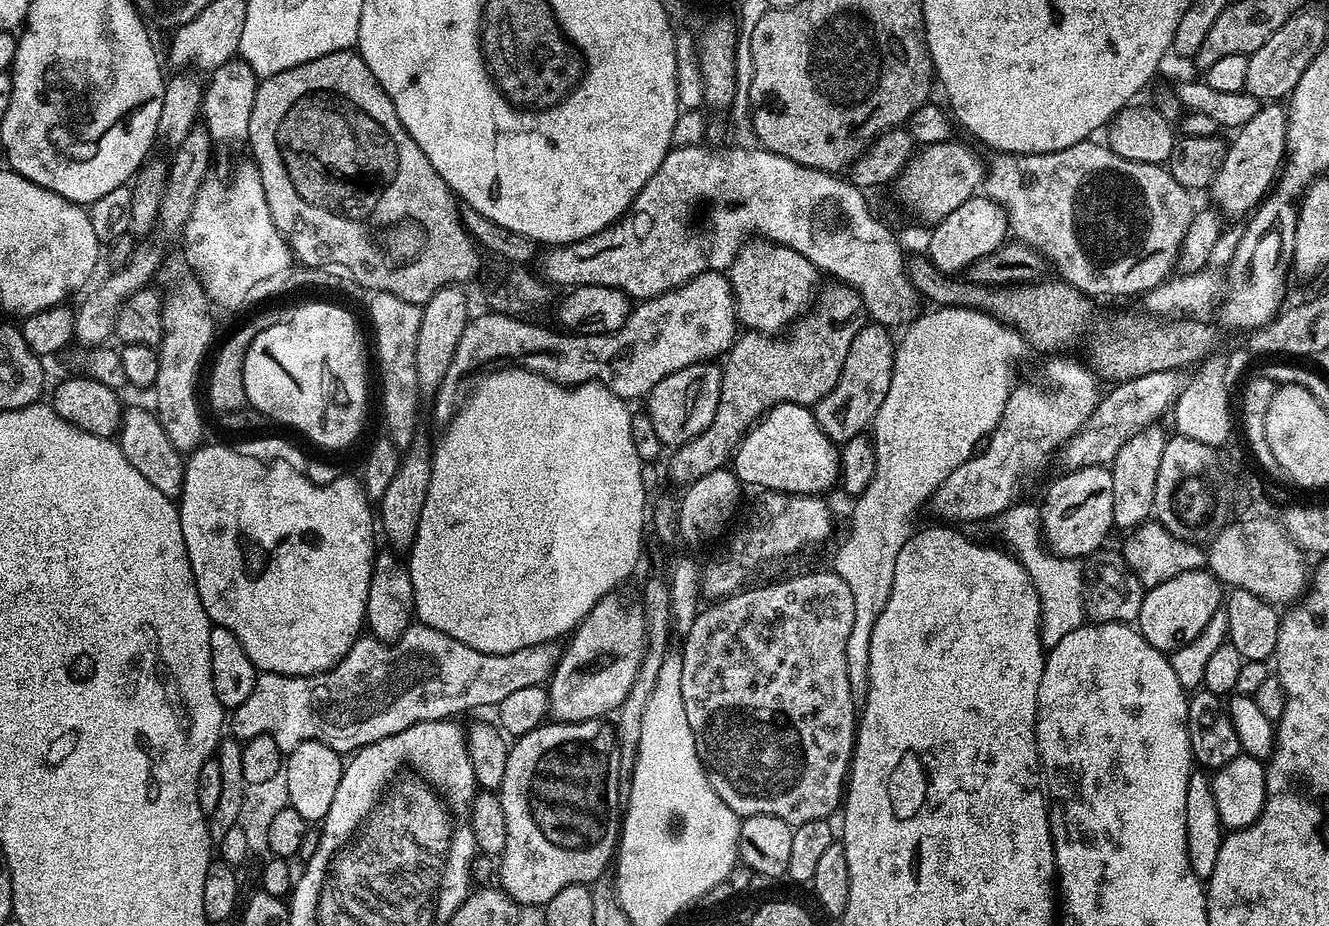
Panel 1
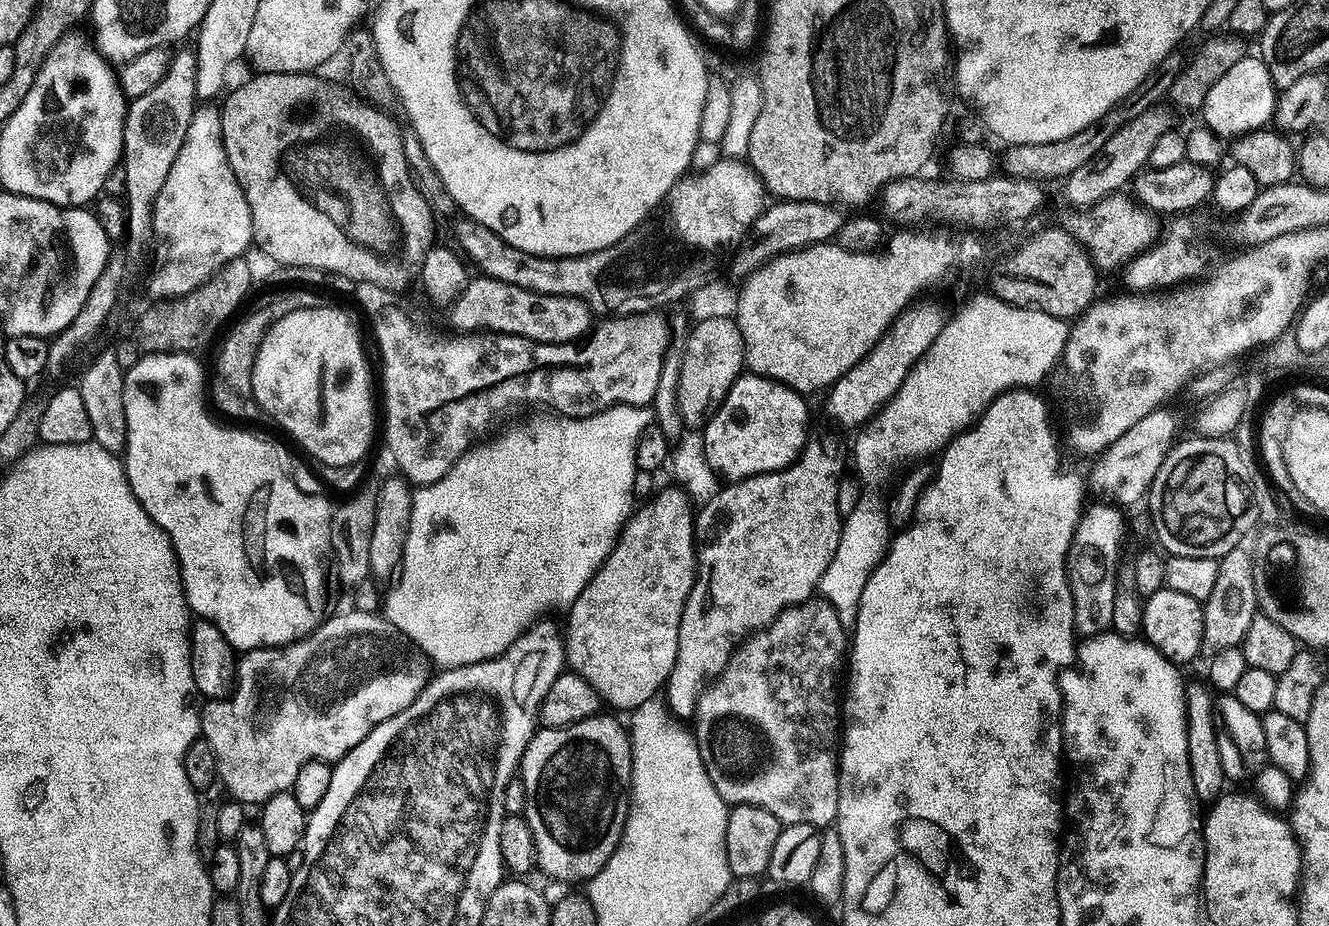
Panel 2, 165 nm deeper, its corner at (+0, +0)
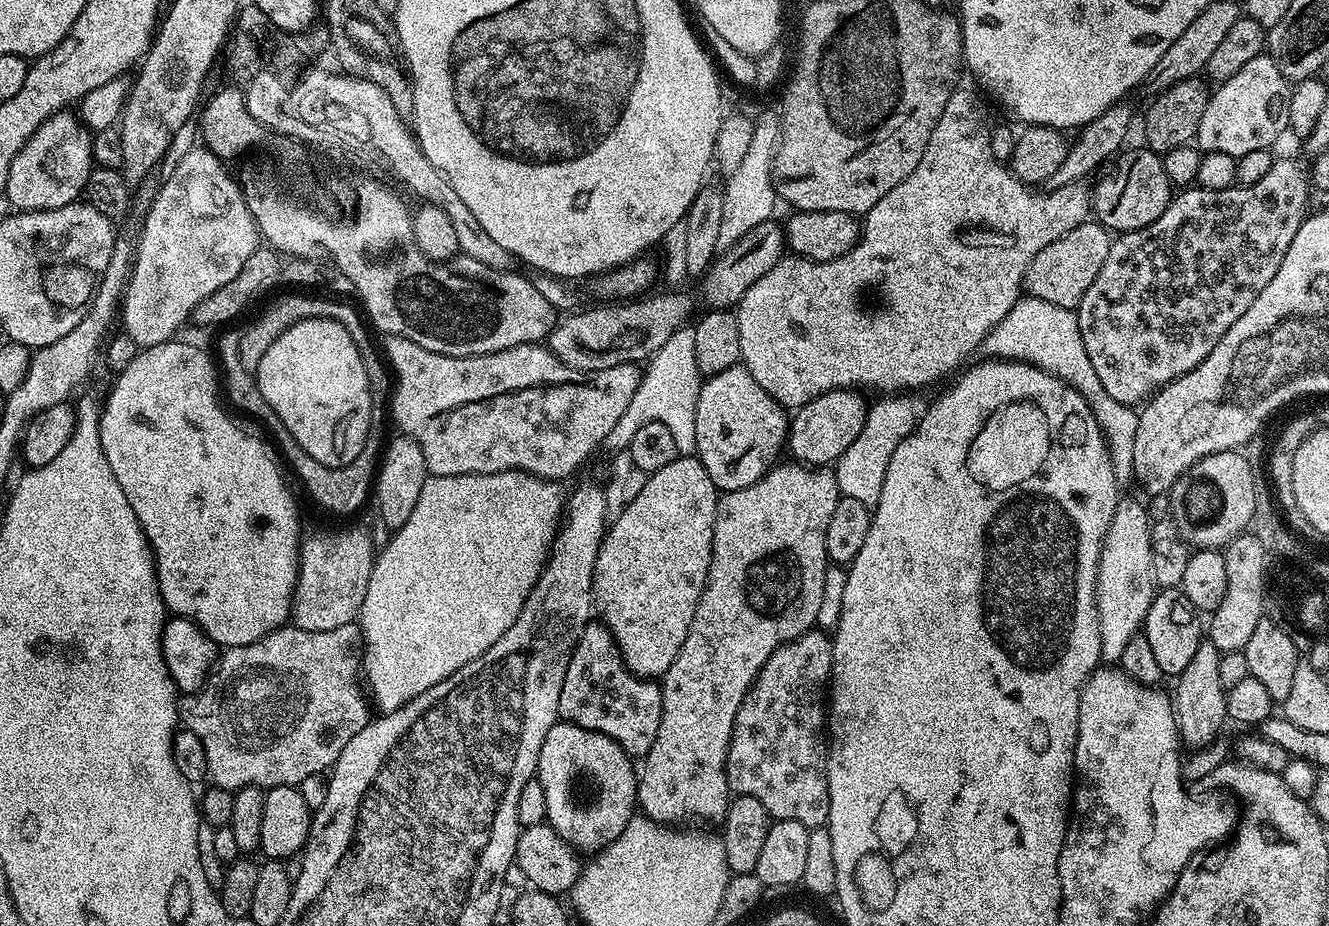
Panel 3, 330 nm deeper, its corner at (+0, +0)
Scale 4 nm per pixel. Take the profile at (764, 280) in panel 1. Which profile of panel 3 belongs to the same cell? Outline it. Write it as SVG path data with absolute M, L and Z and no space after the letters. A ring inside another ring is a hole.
M957 87L950 94L950 102L946 102L946 110L942 110L918 166L914 166L909 176L898 182L898 186L894 186L894 190L890 190L890 194L886 194L886 198L879 200L863 217L860 241L849 252L833 260L807 260L804 256L785 255L774 266L774 270L770 270L770 274L762 274L762 278L754 282L740 303L735 305L738 346L743 367L748 369L754 382L758 382L758 386L762 386L762 390L783 404L785 409L800 408L835 388L877 388L880 394L908 394L913 391L911 388L924 388L927 384L950 375L975 348L977 351L983 345L990 330L994 330L994 326L1006 318L1017 300L1021 299L1024 275L1034 254L1038 254L1042 246L1050 246L1050 242L1062 238L1074 230L1074 226L1089 219L1090 188L1087 183L1077 182L1051 190L1033 190L1014 175L1005 161L994 156L991 150L994 120L988 117L988 108L983 100L985 97L979 91L971 92L964 87Z

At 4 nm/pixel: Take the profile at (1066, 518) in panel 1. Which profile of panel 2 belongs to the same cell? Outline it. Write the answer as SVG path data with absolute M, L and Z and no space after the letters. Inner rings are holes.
M1157 410L1146 414L1146 418L1142 418L1142 422L1138 422L1134 426L1130 426L1130 430L1126 430L1126 434L1122 434L1122 438L1118 438L1118 442L1114 442L1105 452L1101 452L1095 457L1092 468L1092 484L1090 480L1090 488L1097 492L1097 497L1103 498L1108 502L1115 502L1117 505L1136 504L1145 499L1148 495L1148 488L1154 482L1154 474L1158 474L1158 466L1162 466L1164 455L1172 448L1176 436L1176 420L1174 417L1164 414L1164 411Z

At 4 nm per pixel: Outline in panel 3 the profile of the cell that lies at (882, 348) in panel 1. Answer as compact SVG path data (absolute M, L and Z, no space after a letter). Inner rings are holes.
M799 462L777 463L758 482L736 492L723 493L716 502L714 518L714 538L712 539L712 561L708 571L708 584L700 595L696 613L692 619L690 630L686 634L686 642L682 642L682 650L678 650L678 658L662 677L662 722L658 726L658 738L654 738L654 746L650 746L647 756L643 757L636 781L636 803L639 811L661 826L684 826L687 820L719 821L728 813L730 789L726 778L726 754L730 746L730 738L734 730L734 718L752 688L756 675L762 666L786 642L798 638L804 632L813 631L817 627L818 609L822 607L822 586L826 582L826 570L830 567L826 550L826 530L830 526L830 514L834 514L834 506L840 501L840 487L836 481L835 471L828 466L805 466Z

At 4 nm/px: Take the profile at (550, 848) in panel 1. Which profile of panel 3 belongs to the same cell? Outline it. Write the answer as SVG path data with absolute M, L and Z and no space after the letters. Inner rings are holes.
M558 722L546 734L546 742L542 742L542 750L538 754L534 778L542 784L542 790L546 793L544 819L568 843L568 847L575 848L581 854L595 854L601 852L607 844L613 844L622 830L626 830L638 808L638 772L635 767L632 769L632 764L633 757L626 755L618 742L601 732L586 730L577 724Z

